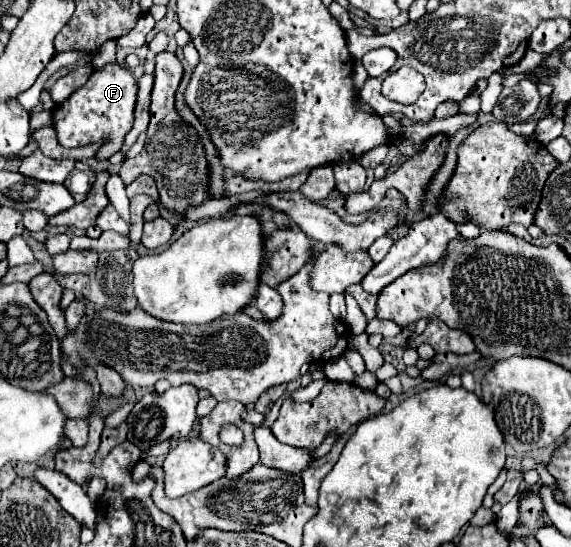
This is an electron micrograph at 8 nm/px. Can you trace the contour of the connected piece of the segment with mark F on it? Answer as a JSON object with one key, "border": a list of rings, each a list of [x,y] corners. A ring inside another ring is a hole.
{"border":[[[108,63],[102,69],[92,71],[84,87],[76,89],[66,101],[58,103],[52,109],[52,127],[58,135],[58,143],[62,147],[84,147],[108,139],[108,143],[96,151],[96,159],[98,161],[110,159],[116,151],[122,149],[124,137],[132,129],[136,93],[138,83],[132,71],[126,69],[124,65]]]}

